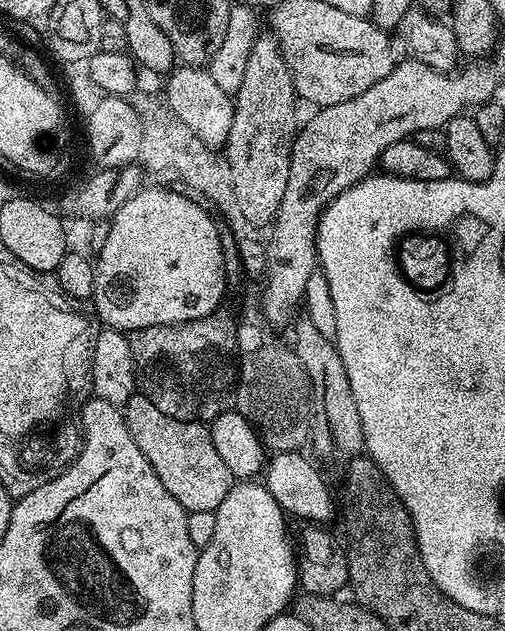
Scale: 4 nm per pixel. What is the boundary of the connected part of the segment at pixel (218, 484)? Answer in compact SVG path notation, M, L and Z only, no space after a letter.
M140 392L132 394L129 401L122 407L122 412L133 440L137 440L137 448L141 448L145 460L149 460L149 464L153 464L153 472L157 472L161 484L165 484L169 496L173 496L173 500L177 500L177 504L181 504L184 510L214 511L221 504L221 500L225 500L225 496L229 496L231 487L236 485L237 479L231 475L229 467L222 462L217 448L213 448L213 436L204 423L200 421L186 422L165 416L153 404L153 401L147 399Z

